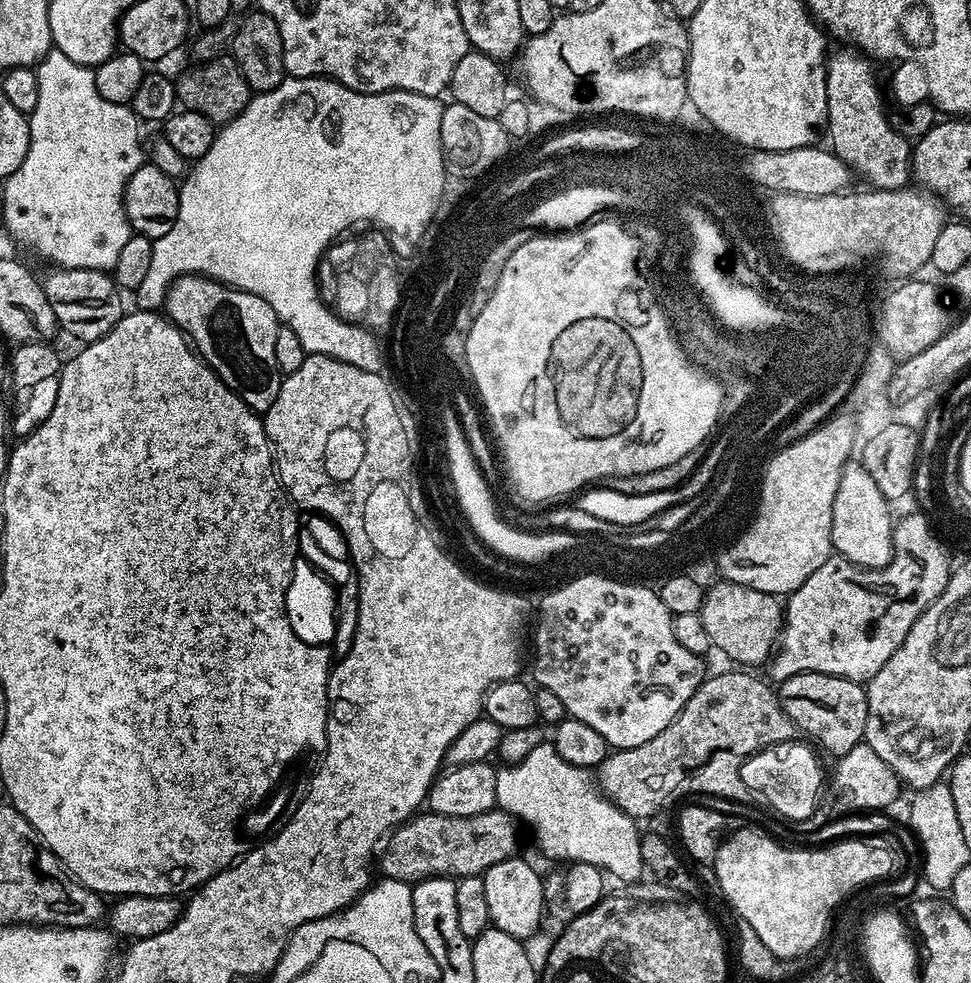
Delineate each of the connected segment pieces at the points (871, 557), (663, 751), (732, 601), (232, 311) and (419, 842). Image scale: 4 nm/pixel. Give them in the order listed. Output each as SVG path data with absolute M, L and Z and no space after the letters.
M860 462L845 464L838 482L838 494L834 494L833 549L859 568L886 567L892 560L894 527L894 515L888 506L890 500L883 496L882 490L878 490L877 483Z
M748 670L736 671L740 672L720 672L717 676L709 675L704 683L698 686L698 690L690 698L690 702L686 702L686 706L680 711L678 718L674 718L674 722L670 722L670 726L666 726L666 730L662 730L662 734L658 734L658 738L650 738L650 742L642 742L642 746L609 751L608 756L601 762L598 769L598 787L600 791L612 803L617 804L626 815L640 822L643 822L647 816L652 816L655 812L660 812L663 808L670 807L675 800L681 799L680 801L683 801L685 798L688 798L683 798L683 796L688 796L691 792L701 792L704 796L725 796L726 799L737 800L740 804L753 803L754 797L752 791L750 790L750 786L746 786L746 782L742 782L740 768L752 753L760 751L761 748L768 748L772 744L781 744L787 740L797 739L798 729L794 721L790 718L790 714L786 714L786 710L782 710L777 689L767 679L764 679L765 681L759 680L758 677L751 676L748 673L751 671Z
M719 583L705 591L704 604L698 613L702 618L702 626L706 626L706 634L710 634L713 649L721 648L740 666L767 665L774 645L780 639L780 629L784 626L785 605L762 590L741 584Z
M181 278L168 287L162 308L175 328L187 335L200 357L216 371L218 378L222 378L222 382L226 382L226 386L234 390L234 394L238 394L248 408L263 414L270 410L270 406L274 406L274 398L278 398L282 379L280 367L274 362L274 341L282 325L274 310L270 310L270 302L258 294L230 288L216 280Z
M493 810L470 818L450 818L437 812L421 811L393 828L387 837L388 849L378 856L378 868L389 880L415 882L431 876L479 876L490 866L506 862L520 848L521 825L509 812Z

